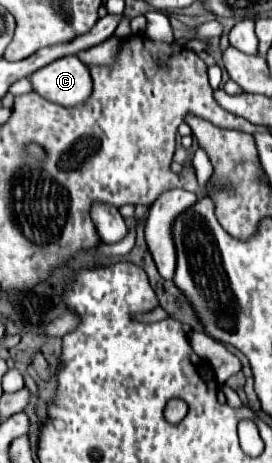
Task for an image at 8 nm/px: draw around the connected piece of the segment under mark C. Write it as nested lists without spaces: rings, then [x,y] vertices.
[[[76,55],[60,57],[38,69],[32,73],[30,83],[38,95],[64,107],[84,103],[92,93],[90,71]]]

